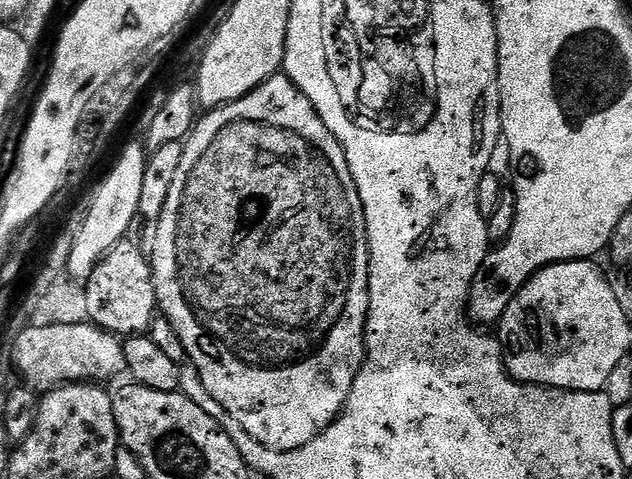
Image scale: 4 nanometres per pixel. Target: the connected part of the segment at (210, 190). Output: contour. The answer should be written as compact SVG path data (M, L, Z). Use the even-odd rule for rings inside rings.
M283 74L271 76L266 82L262 82L262 86L258 86L253 92L234 102L223 104L221 108L205 111L197 119L196 127L192 129L187 140L183 141L183 146L182 163L178 165L178 175L174 178L174 186L170 186L170 198L166 198L166 210L155 225L155 228L157 227L156 241L152 244L152 252L150 248L152 280L156 284L156 303L159 311L174 326L178 338L182 338L185 357L190 361L190 364L192 360L197 374L200 375L200 384L208 391L209 398L250 439L257 440L264 447L264 450L268 452L293 452L298 450L298 446L306 446L306 442L310 442L319 432L326 430L336 421L340 411L344 409L344 403L350 394L350 386L354 384L354 378L360 372L360 365L363 363L364 327L368 321L368 235L366 234L366 218L362 210L362 198L358 198L358 186L350 174L350 166L346 162L346 154L342 150L338 138L334 138L334 134L330 134L330 130L326 130L326 122L322 122L322 118L318 118L318 110L314 110L310 98L306 98L306 94L302 94L302 90L298 90L294 86L291 78Z

